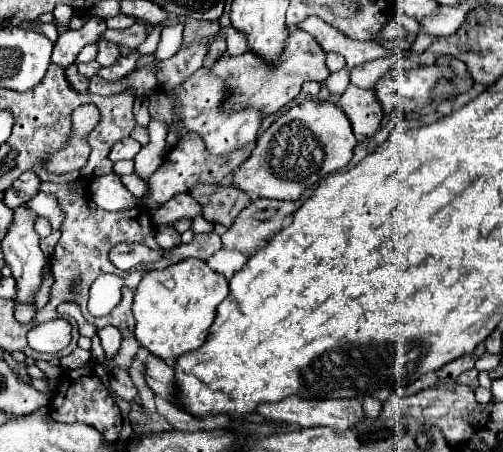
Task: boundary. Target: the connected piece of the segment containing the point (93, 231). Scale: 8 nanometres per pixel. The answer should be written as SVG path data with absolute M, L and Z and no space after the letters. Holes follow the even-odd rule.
M42 183L42 191L50 191L58 197L60 201L60 207L64 209L66 213L66 219L62 223L62 237L60 241L56 243L54 247L54 253L50 257L50 271L54 275L54 283L52 283L52 289L50 289L50 301L36 311L36 317L34 321L28 325L34 327L38 323L44 323L44 321L50 321L56 317L56 307L60 303L66 303L66 301L76 301L76 299L82 299L82 295L88 295L88 289L92 285L92 281L100 275L100 273L114 273L114 275L126 275L122 271L118 271L110 259L108 259L108 253L112 247L120 245L120 243L144 243L144 245L150 245L154 249L158 249L160 245L156 243L154 239L154 225L150 221L150 213L140 205L140 207L134 207L134 209L128 209L128 211L104 211L100 207L96 207L96 203L92 203L92 199L88 199L88 193L76 193L72 195L68 191L72 183L64 183L64 185L56 185L56 183ZM80 275L82 277L82 283L80 283L80 295L74 295L68 285L70 281Z

